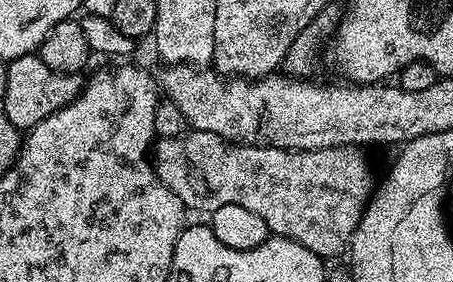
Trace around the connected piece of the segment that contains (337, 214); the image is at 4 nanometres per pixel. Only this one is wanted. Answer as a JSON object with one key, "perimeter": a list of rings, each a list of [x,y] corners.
{"perimeter":[[[191,129],[179,138],[158,138],[152,147],[152,161],[156,176],[168,189],[180,196],[183,207],[190,210],[213,212],[224,204],[240,204],[240,208],[252,208],[256,216],[268,224],[271,235],[291,238],[304,248],[316,252],[323,260],[345,255],[350,237],[362,219],[366,203],[376,190],[370,162],[356,146],[337,146],[323,150],[285,150],[271,146],[239,146],[225,142],[212,132]]]}

